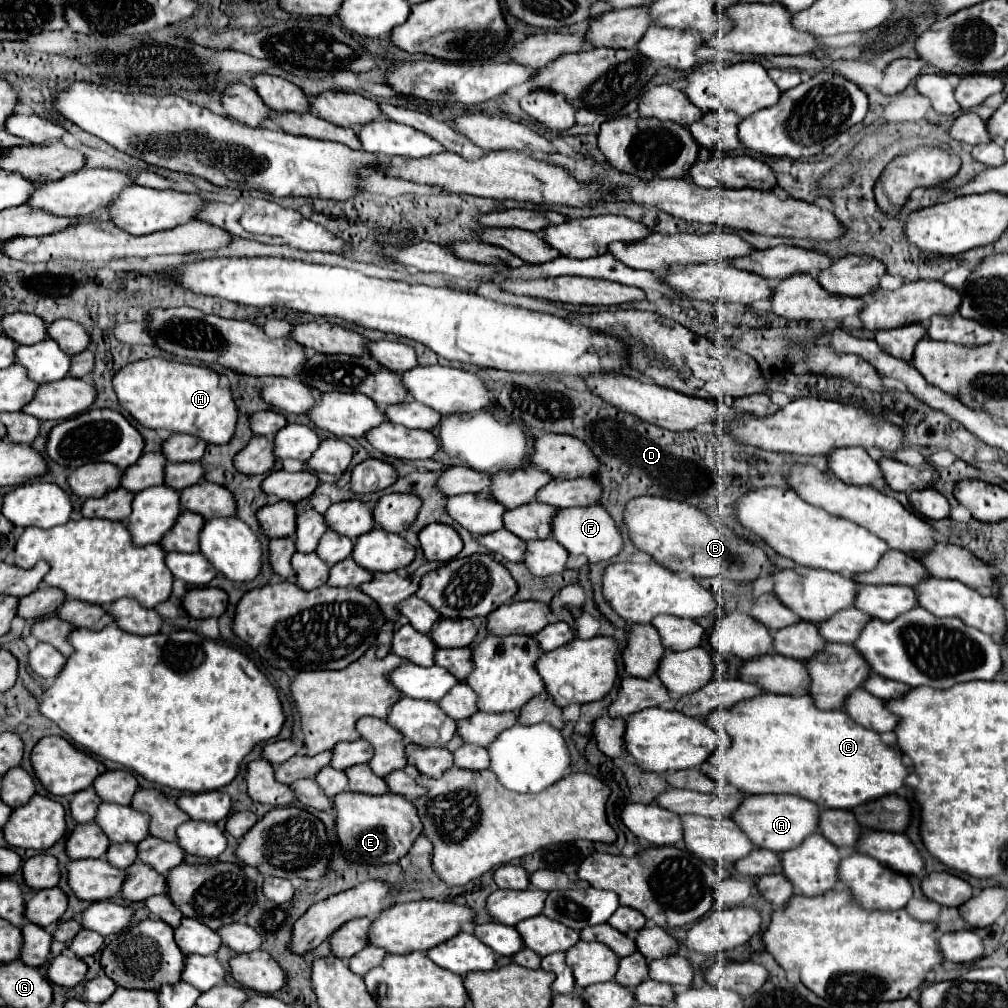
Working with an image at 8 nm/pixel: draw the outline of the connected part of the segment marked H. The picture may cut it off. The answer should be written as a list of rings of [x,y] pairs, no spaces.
[[[152,357],[128,363],[114,375],[112,383],[120,405],[144,427],[190,433],[214,445],[226,445],[234,437],[238,409],[232,389],[222,385],[220,373],[210,367]]]

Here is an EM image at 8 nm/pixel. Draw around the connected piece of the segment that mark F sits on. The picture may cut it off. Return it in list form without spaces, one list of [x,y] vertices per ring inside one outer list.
[[[592,505],[592,507],[570,507],[570,509],[560,509],[558,515],[554,517],[554,527],[552,535],[560,545],[568,549],[570,555],[578,557],[584,555],[590,563],[600,563],[600,561],[610,561],[614,555],[618,555],[624,549],[624,539],[620,529],[616,527],[614,519],[602,505]]]

